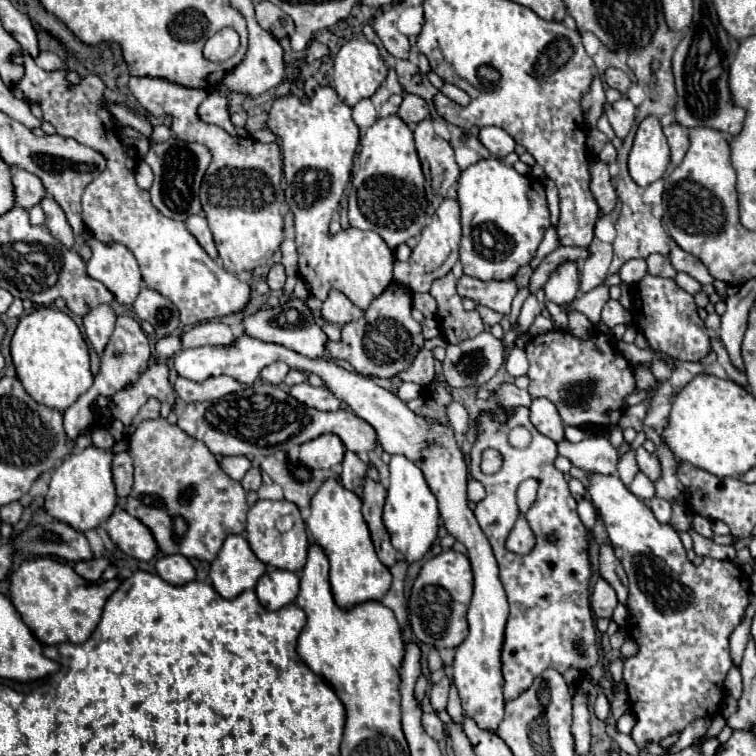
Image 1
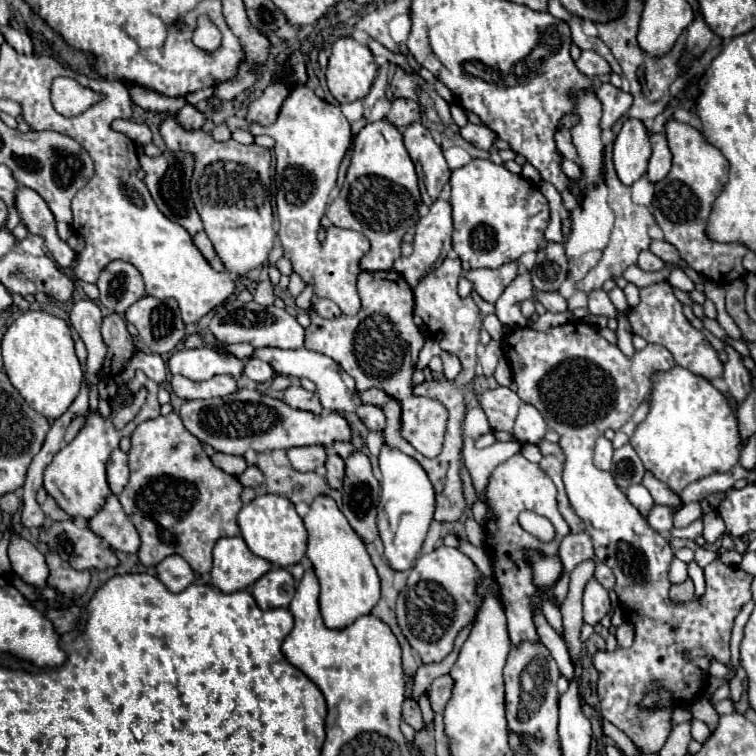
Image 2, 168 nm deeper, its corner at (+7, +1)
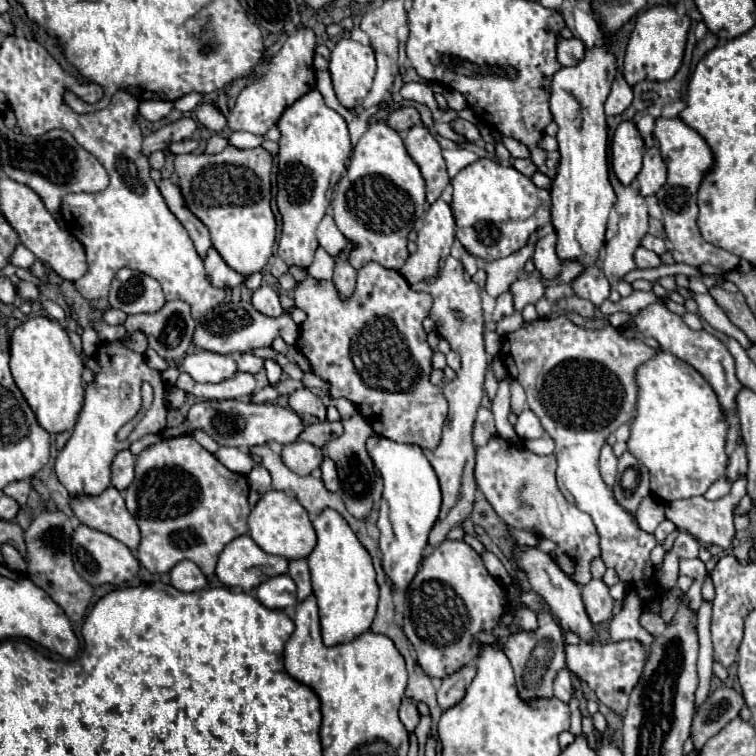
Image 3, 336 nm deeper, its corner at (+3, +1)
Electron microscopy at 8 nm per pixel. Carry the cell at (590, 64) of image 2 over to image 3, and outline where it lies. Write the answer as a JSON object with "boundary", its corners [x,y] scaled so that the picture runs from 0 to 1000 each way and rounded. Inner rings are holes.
{"boundary":[[[737,50],[737,79],[742,87],[758,87],[763,79],[769,79],[769,69],[774,66],[771,56],[766,50]]]}

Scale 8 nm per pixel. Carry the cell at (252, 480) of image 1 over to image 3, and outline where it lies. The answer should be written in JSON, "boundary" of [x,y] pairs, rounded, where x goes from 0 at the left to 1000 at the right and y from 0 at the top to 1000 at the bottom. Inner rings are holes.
{"boundary":[[[348,616],[335,619],[335,622],[329,624],[327,635],[329,635],[332,648],[337,648],[337,651],[343,651],[343,653],[351,653],[351,651],[358,648],[358,630],[356,630],[356,624],[353,624]]]}

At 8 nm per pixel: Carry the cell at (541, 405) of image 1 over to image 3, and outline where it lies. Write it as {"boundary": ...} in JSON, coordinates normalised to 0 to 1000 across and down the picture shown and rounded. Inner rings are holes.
{"boundary":[[[694,540],[694,542],[684,550],[681,571],[684,571],[684,577],[692,579],[692,582],[716,579],[716,577],[721,574],[721,569],[716,566],[716,558],[710,556],[710,550],[705,550],[705,545],[702,545],[700,540]]]}

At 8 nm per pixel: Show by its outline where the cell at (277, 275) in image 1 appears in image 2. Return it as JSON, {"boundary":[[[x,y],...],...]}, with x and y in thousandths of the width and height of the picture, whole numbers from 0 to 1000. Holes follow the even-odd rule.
{"boundary":[[[348,370],[340,376],[340,384],[337,384],[337,399],[345,402],[345,405],[358,405],[364,397],[361,392],[361,376],[358,370]]]}

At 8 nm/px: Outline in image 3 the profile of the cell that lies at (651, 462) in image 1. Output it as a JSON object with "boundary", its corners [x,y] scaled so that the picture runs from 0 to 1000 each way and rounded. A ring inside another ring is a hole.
{"boundary":[[[985,632],[975,635],[975,640],[967,643],[967,651],[962,656],[946,661],[946,664],[938,664],[930,656],[919,656],[919,659],[911,659],[911,661],[893,661],[890,667],[880,667],[880,680],[882,680],[882,688],[888,688],[893,696],[898,696],[898,701],[911,704],[925,717],[930,717],[935,722],[948,720],[956,728],[962,728],[962,725],[967,725],[970,712],[972,712],[970,677],[978,669],[983,656],[985,656]]]}

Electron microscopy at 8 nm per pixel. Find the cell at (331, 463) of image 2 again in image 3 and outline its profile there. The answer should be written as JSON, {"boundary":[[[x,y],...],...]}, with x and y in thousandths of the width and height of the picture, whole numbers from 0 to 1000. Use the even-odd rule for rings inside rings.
{"boundary":[[[430,606],[430,608],[427,608],[425,624],[427,624],[425,635],[427,635],[430,646],[438,648],[438,651],[446,651],[446,648],[448,648],[448,635],[446,635],[446,622],[443,622],[443,614],[440,614],[438,606]]]}

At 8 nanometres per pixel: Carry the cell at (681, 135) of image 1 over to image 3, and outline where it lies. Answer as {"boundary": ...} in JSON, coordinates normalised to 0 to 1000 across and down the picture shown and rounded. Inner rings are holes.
{"boundary":[[[864,193],[853,201],[851,206],[851,222],[843,230],[845,238],[845,257],[848,259],[864,259],[877,243],[880,243],[882,228],[880,228],[880,217],[874,212],[872,196]]]}

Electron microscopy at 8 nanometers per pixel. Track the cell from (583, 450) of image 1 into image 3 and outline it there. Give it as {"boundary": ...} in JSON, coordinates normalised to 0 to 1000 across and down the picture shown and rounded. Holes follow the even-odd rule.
{"boundary":[[[806,587],[798,590],[795,595],[795,606],[792,606],[792,622],[795,622],[795,630],[798,630],[798,638],[808,646],[816,635],[816,606],[808,595]]]}

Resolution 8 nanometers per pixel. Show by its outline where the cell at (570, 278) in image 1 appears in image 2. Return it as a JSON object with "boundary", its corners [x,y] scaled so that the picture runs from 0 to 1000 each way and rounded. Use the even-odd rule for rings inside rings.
{"boundary":[[[721,323],[710,333],[710,347],[702,354],[702,370],[713,386],[734,386],[750,368],[753,344],[747,339],[745,323]]]}

